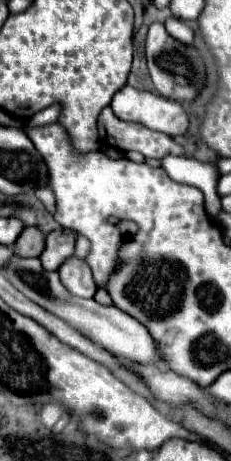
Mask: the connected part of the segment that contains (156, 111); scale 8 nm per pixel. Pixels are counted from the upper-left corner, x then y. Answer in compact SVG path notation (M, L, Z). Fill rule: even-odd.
M129 85L113 95L111 107L123 121L141 121L145 127L171 137L187 131L187 113L177 101L163 99L147 91L137 91Z

